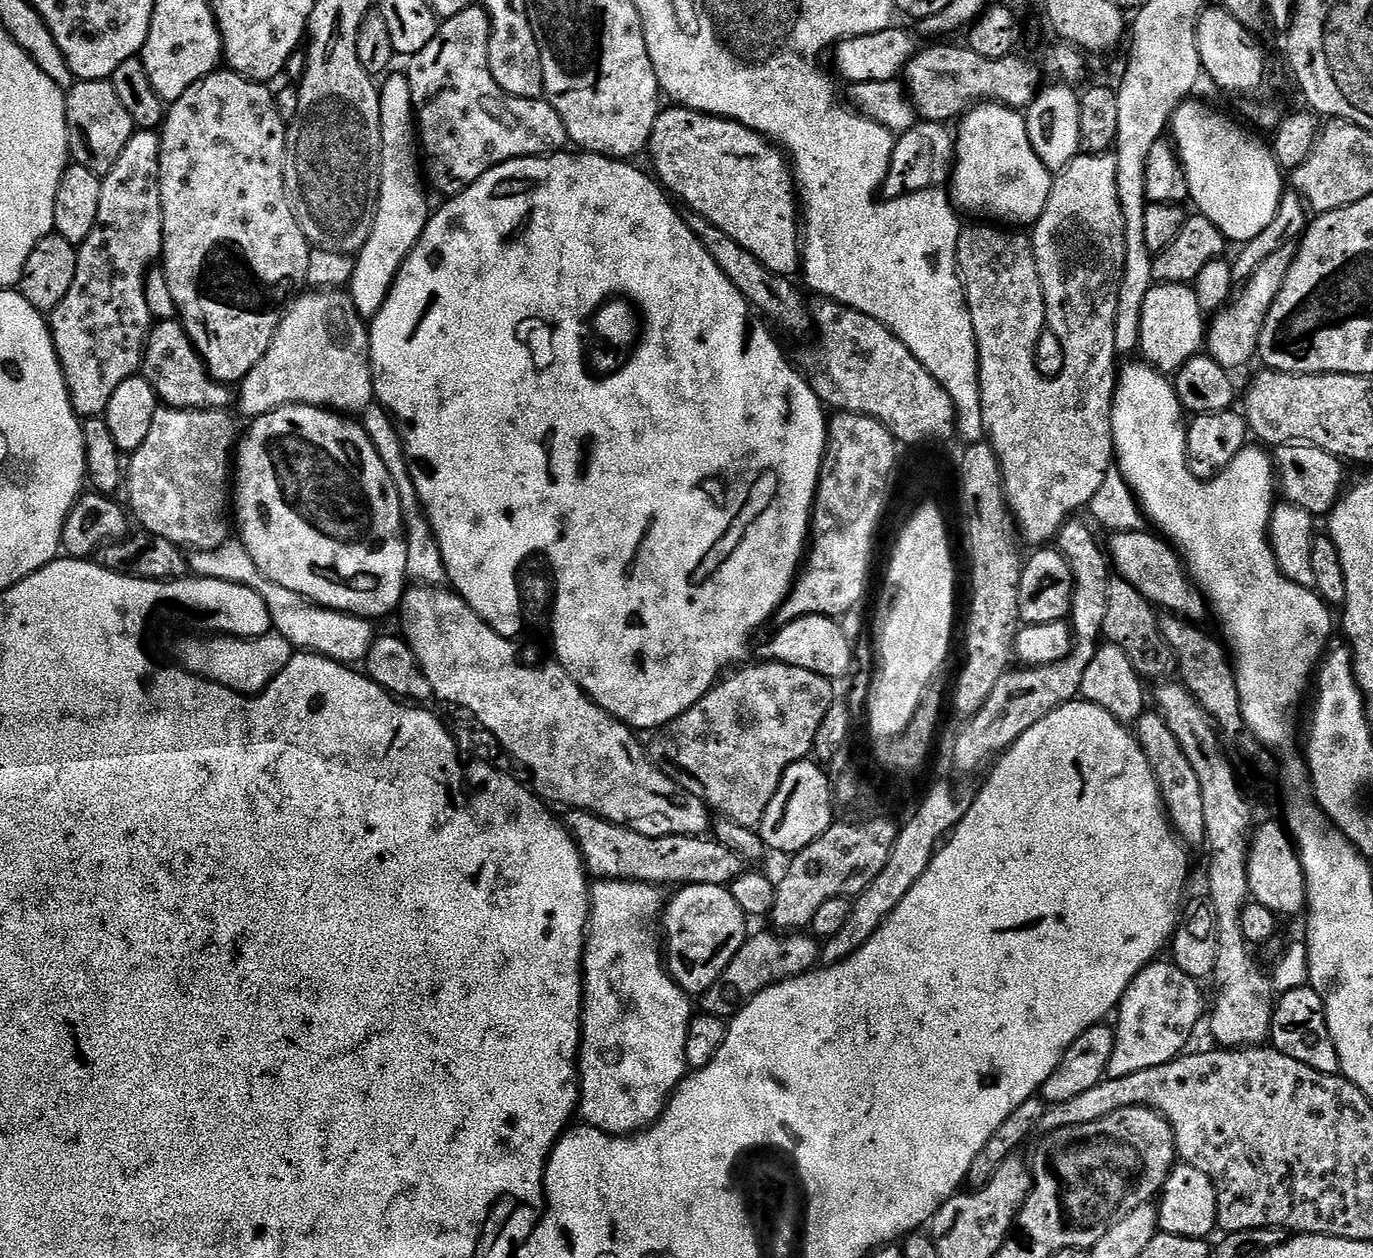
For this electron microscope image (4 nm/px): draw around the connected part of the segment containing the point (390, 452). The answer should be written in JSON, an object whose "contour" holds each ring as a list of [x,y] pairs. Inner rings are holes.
{"contour":[[[373,402],[362,413],[362,427],[370,438],[374,450],[378,450],[378,458],[390,470],[390,478],[394,482],[394,490],[398,490],[398,502],[402,506],[404,515],[404,534],[406,537],[406,570],[408,580],[420,586],[440,586],[447,581],[448,575],[442,562],[442,550],[432,533],[430,522],[424,517],[424,507],[420,504],[418,490],[414,486],[414,478],[408,469],[408,456],[404,452],[404,443],[400,440],[400,433],[387,410]]]}

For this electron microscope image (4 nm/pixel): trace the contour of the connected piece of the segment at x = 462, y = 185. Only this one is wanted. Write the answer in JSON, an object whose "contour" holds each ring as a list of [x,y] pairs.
{"contour":[[[473,6],[462,10],[462,14],[447,17],[437,27],[434,38],[430,38],[430,42],[426,42],[426,46],[422,46],[422,50],[418,50],[418,54],[407,61],[406,75],[410,82],[418,144],[422,149],[422,168],[427,183],[432,183],[444,198],[458,195],[478,182],[482,174],[502,162],[523,156],[547,156],[561,151],[569,143],[566,126],[562,118],[558,118],[558,110],[554,110],[547,99],[523,100],[506,94],[506,90],[494,82],[488,61],[488,39],[491,33],[488,13],[483,7]]]}

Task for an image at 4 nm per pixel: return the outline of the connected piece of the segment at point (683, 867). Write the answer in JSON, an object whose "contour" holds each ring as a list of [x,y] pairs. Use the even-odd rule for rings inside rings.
{"contour":[[[572,810],[567,813],[568,833],[580,847],[589,877],[596,880],[637,880],[657,886],[686,884],[731,885],[746,871],[746,861],[714,838],[702,836],[647,836],[622,824],[612,824],[593,812]]]}

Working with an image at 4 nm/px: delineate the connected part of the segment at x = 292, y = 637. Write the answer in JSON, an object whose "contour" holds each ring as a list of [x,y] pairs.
{"contour":[[[229,539],[228,543],[218,546],[209,552],[193,551],[188,556],[188,567],[195,575],[206,578],[218,578],[222,582],[238,582],[242,586],[250,586],[262,596],[266,602],[266,610],[271,627],[292,643],[293,649],[316,652],[339,664],[356,666],[367,657],[372,641],[376,639],[377,629],[372,629],[373,621],[362,616],[351,616],[348,612],[334,612],[331,608],[322,608],[304,597],[294,594],[294,590],[286,590],[286,586],[278,586],[270,582],[254,566],[254,558],[250,558],[239,539]]]}

